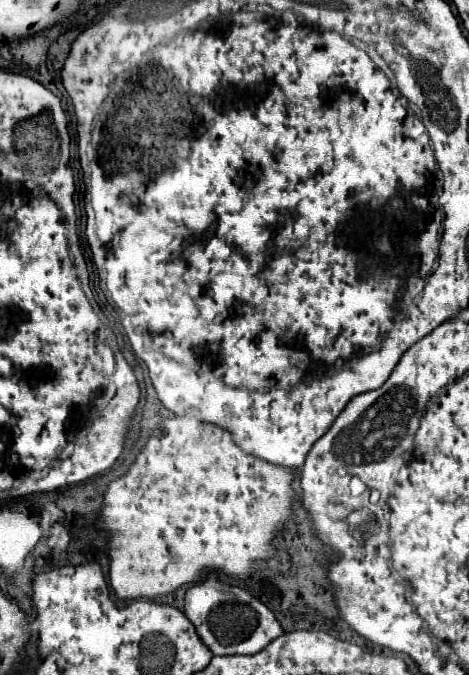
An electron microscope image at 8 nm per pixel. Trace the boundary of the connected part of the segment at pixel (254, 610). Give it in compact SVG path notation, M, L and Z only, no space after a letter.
M209 574L203 582L191 586L185 592L185 616L197 628L197 634L215 656L225 654L255 654L263 650L271 640L283 634L281 624L273 612L259 602L249 590L231 586L219 580L217 574Z

